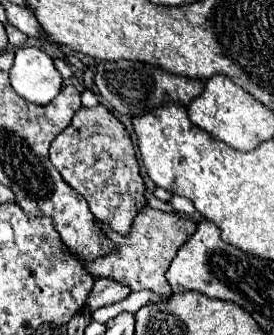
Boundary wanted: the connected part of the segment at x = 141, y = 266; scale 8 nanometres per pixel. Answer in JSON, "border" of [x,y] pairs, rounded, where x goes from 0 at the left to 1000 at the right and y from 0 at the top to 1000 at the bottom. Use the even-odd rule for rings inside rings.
{"border":[[[522,618],[500,636],[500,648],[485,654],[478,690],[456,696],[456,701],[420,696],[376,660],[347,654],[347,666],[354,666],[354,678],[369,690],[383,690],[383,701],[398,707],[398,719],[420,731],[420,749],[405,749],[405,755],[391,755],[376,767],[354,767],[339,779],[318,779],[318,773],[288,767],[266,743],[252,743],[245,731],[230,731],[266,767],[288,773],[288,785],[303,791],[303,803],[332,827],[398,827],[398,833],[420,833],[420,839],[464,851],[478,869],[522,869],[522,863],[558,869],[566,893],[551,904],[602,904],[602,899],[617,899],[617,887],[639,869],[631,869],[631,857],[617,857],[617,845],[602,833],[602,815],[609,815],[631,767],[646,761],[653,737],[712,696],[719,666],[697,648],[646,642],[646,636],[602,636],[602,630],[551,624],[551,618]],[[653,654],[661,654],[661,678],[653,678]]]}

